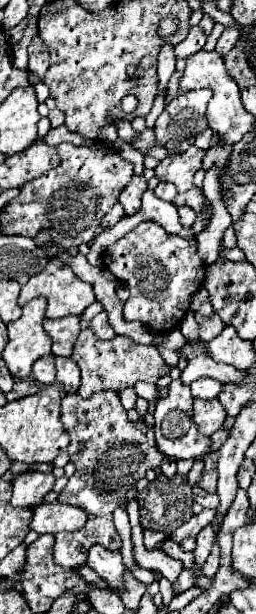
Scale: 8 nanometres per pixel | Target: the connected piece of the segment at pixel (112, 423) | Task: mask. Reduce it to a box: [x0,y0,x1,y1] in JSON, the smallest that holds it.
[53,391,167,567]

